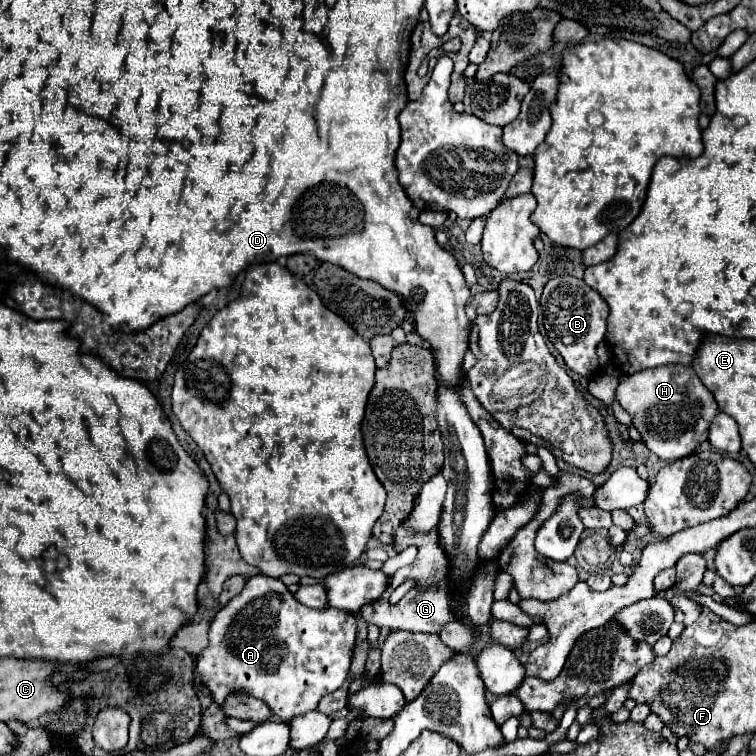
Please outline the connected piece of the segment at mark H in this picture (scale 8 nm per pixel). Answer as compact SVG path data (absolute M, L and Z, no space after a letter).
M658 366L622 376L618 378L616 398L632 416L632 424L638 428L642 442L660 460L680 460L692 454L708 440L708 428L718 414L712 392L700 382L692 368L684 366Z

